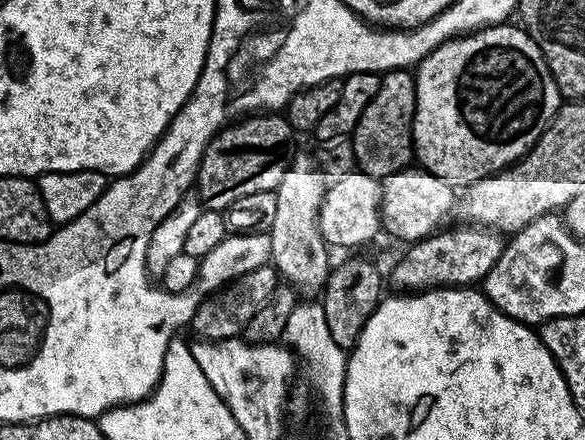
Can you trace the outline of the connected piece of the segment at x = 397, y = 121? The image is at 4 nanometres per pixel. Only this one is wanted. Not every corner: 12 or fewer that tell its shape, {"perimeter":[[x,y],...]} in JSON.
{"perimeter":[[382,73],[351,131],[358,171],[413,160],[415,77]]}

